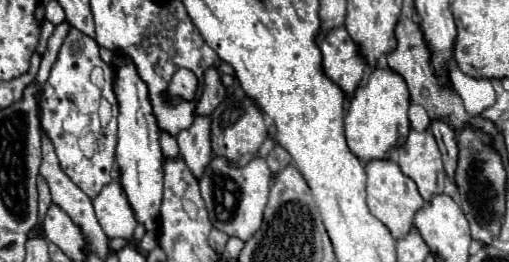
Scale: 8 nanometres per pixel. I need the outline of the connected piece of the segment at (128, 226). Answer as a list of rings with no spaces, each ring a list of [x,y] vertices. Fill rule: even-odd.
[[[117,180],[107,184],[93,200],[95,214],[107,238],[131,238],[137,220]]]

